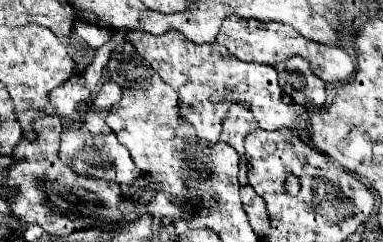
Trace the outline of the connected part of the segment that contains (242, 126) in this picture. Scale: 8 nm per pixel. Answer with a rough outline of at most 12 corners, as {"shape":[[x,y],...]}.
{"shape":[[231,105],[221,139],[239,155],[245,155],[243,141],[249,135],[251,111]]}

